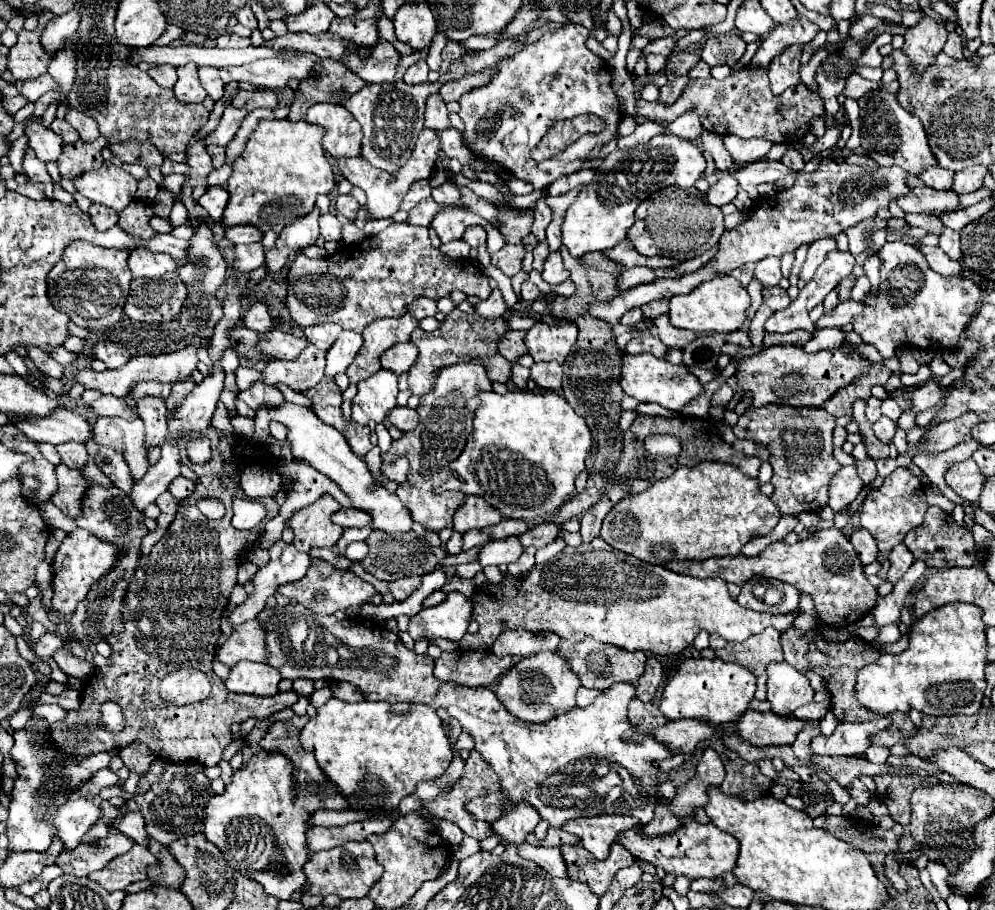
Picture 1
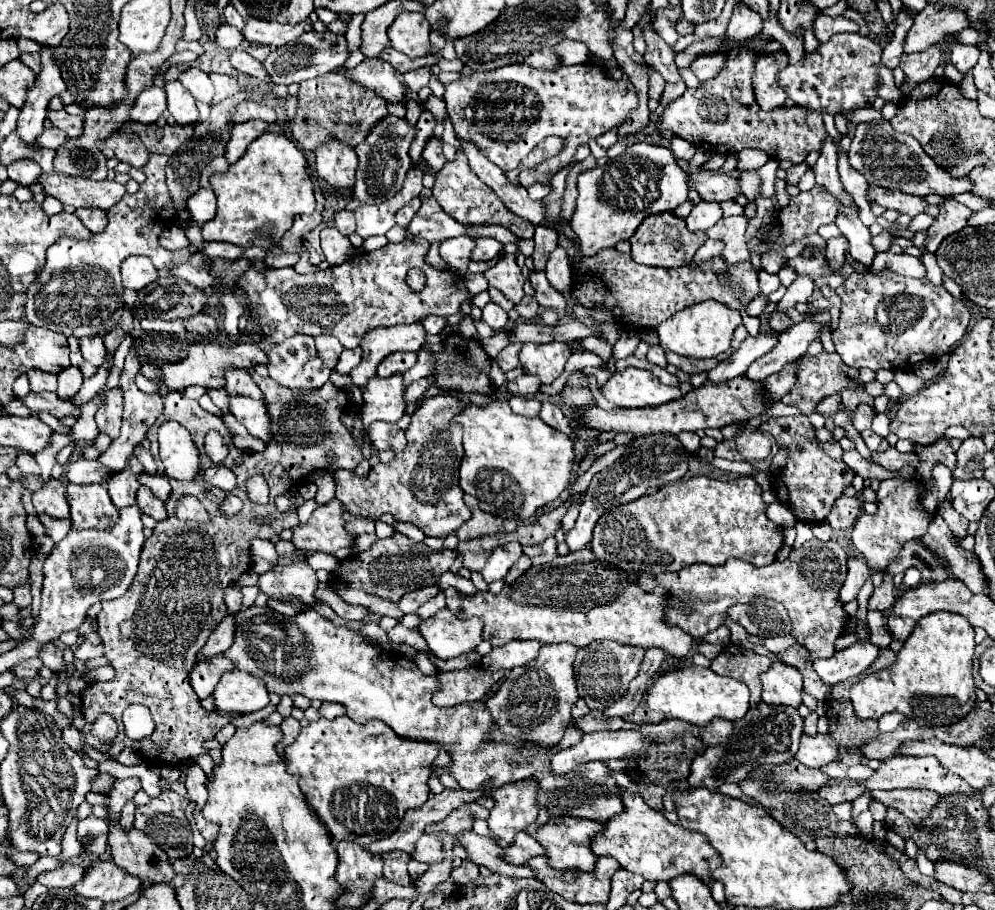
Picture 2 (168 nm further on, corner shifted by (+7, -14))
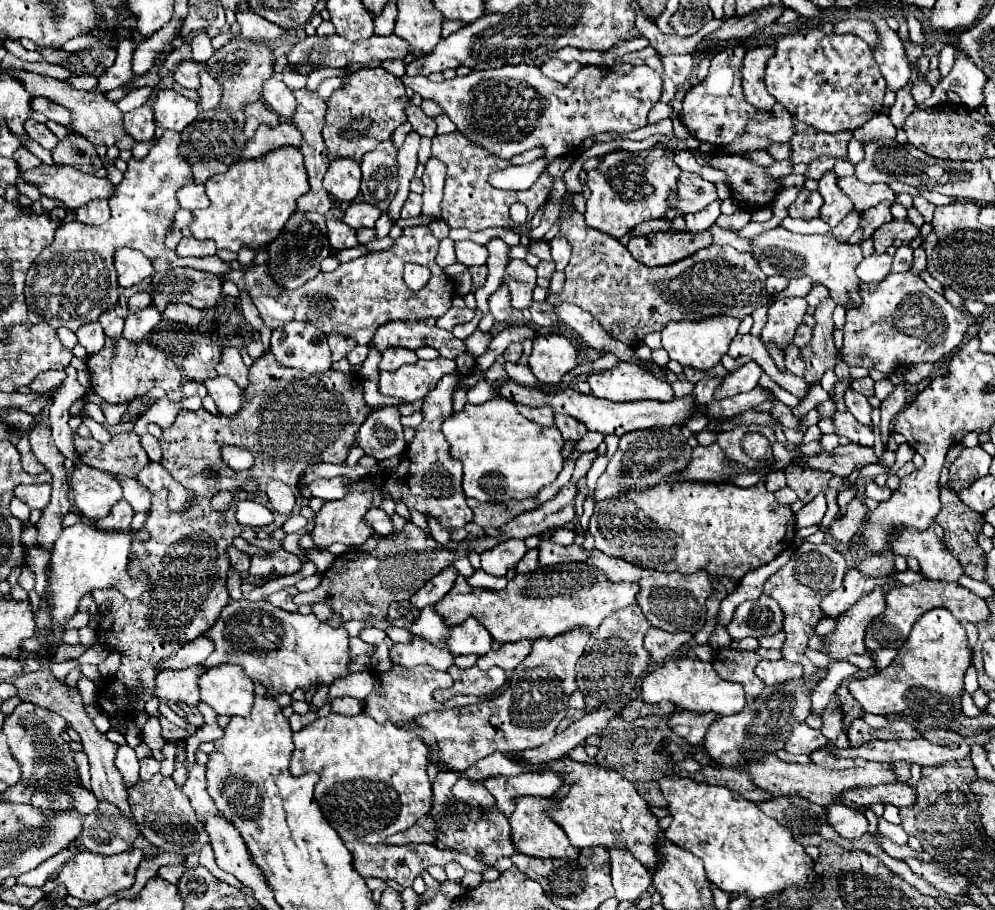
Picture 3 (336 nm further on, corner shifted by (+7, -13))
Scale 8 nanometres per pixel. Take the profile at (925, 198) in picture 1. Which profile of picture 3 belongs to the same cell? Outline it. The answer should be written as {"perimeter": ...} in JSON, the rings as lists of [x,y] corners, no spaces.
{"perimeter":[[[855,175],[839,179],[839,187],[851,197],[855,209],[861,211],[861,213],[879,205],[881,201],[891,201],[893,203],[897,199],[895,191],[889,185],[885,185],[885,183],[867,185],[867,183],[859,181]]]}

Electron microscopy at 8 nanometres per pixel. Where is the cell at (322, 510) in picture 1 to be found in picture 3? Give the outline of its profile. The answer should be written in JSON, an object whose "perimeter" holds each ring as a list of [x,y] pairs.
{"perimeter":[[[349,493],[337,501],[325,501],[315,517],[315,527],[311,531],[315,545],[343,543],[347,547],[359,547],[365,543],[371,529],[363,523],[363,515],[369,509],[369,497],[365,493]]]}

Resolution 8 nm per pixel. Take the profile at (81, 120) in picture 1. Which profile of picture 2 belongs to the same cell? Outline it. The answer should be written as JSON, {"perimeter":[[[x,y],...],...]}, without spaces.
{"perimeter":[[[61,110],[61,112],[47,112],[47,118],[51,120],[51,124],[55,128],[63,130],[71,138],[79,136],[81,130],[83,130],[83,118],[81,116],[71,116],[65,110]]]}

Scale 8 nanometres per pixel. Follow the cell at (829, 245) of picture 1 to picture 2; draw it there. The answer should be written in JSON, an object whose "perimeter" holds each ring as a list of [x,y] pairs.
{"perimeter":[[[799,276],[799,278],[787,288],[787,292],[785,292],[785,296],[781,298],[781,302],[777,304],[775,312],[781,312],[781,314],[783,314],[785,310],[795,308],[795,304],[799,304],[799,302],[807,302],[807,298],[811,296],[813,288],[815,288],[815,282],[813,282],[813,280]]]}

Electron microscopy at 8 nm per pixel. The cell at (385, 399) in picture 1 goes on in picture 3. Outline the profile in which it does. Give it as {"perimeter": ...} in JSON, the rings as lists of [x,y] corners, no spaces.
{"perimeter":[[[437,357],[433,361],[419,361],[415,365],[403,365],[397,371],[381,371],[379,393],[397,397],[403,403],[415,403],[425,393],[435,389],[437,381],[455,371],[455,361]]]}

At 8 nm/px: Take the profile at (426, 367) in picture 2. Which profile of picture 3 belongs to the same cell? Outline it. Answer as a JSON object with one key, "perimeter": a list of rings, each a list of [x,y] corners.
{"perimeter":[[[495,237],[495,239],[491,239],[485,247],[487,247],[487,251],[489,251],[489,259],[487,259],[489,277],[486,278],[485,285],[475,291],[475,299],[477,299],[477,309],[475,309],[475,313],[481,313],[483,317],[489,313],[489,297],[491,297],[501,285],[505,273],[505,265],[509,263],[509,259],[507,259],[507,249],[509,249],[509,245],[507,245],[503,239]]]}

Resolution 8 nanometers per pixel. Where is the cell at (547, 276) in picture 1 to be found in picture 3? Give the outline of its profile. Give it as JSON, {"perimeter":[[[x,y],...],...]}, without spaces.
{"perimeter":[[[557,235],[551,243],[551,257],[555,261],[555,269],[563,271],[569,265],[569,255],[571,255],[571,245],[563,235]]]}

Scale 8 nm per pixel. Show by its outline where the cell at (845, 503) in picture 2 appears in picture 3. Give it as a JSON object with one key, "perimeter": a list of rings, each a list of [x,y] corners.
{"perimeter":[[[853,499],[853,501],[847,505],[845,513],[831,523],[829,533],[831,533],[837,541],[847,543],[847,541],[851,541],[851,537],[853,537],[855,533],[859,533],[861,525],[865,523],[865,517],[867,517],[867,507],[865,507],[859,499]]]}

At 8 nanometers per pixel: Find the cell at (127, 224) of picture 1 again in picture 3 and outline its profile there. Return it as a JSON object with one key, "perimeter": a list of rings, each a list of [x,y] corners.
{"perimeter":[[[165,129],[159,143],[149,151],[145,159],[129,159],[129,169],[123,175],[123,181],[117,185],[117,195],[109,199],[111,217],[107,219],[107,223],[91,227],[73,221],[57,229],[53,243],[33,261],[27,271],[25,299],[31,325],[47,323],[55,329],[67,327],[71,331],[77,331],[79,325],[95,323],[99,321],[101,313],[115,309],[119,301],[119,283],[113,257],[121,247],[141,251],[152,261],[155,271],[191,267],[199,271],[223,273],[231,269],[229,263],[225,263],[217,255],[203,259],[179,257],[165,245],[165,235],[173,225],[173,215],[179,211],[177,191],[193,183],[189,163],[185,163],[177,153],[179,143],[179,133]]]}

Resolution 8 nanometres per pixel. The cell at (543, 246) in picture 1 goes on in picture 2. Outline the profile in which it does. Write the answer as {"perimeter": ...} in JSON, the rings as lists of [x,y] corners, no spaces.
{"perimeter":[[[531,272],[529,280],[535,288],[535,298],[541,306],[553,308],[553,310],[559,310],[559,312],[567,310],[565,298],[557,290],[553,290],[553,286],[549,286],[549,280],[545,278],[545,272]]]}

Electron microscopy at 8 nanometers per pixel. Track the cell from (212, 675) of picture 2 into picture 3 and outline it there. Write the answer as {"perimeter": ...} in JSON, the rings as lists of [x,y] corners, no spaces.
{"perimeter":[[[193,665],[189,669],[163,669],[157,673],[157,697],[163,701],[185,701],[197,705],[199,677],[209,671],[205,665]]]}

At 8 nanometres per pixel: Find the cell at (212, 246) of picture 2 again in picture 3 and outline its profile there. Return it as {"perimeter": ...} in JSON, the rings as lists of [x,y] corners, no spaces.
{"perimeter":[[[181,239],[177,245],[177,255],[193,255],[193,257],[207,257],[217,255],[217,245],[213,241],[197,241],[197,239]]]}

